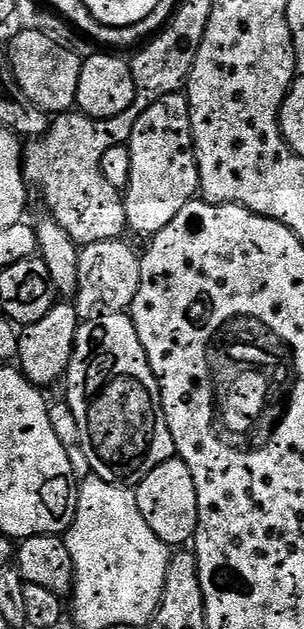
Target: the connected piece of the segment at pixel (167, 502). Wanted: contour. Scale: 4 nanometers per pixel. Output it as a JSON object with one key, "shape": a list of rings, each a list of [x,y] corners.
{"shape":[[[179,458],[162,462],[146,478],[134,488],[138,498],[138,510],[142,510],[142,518],[146,518],[146,526],[162,538],[169,546],[184,546],[193,539],[198,526],[198,490],[194,490],[194,478],[190,478],[190,466]]]}

